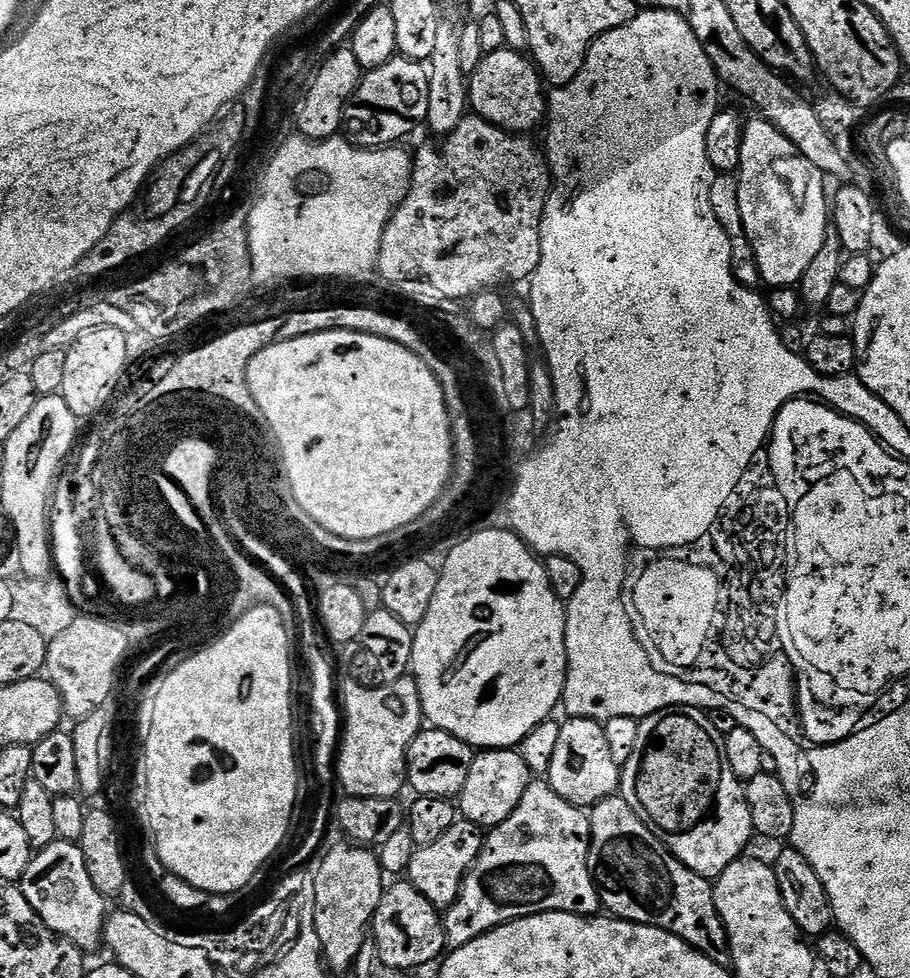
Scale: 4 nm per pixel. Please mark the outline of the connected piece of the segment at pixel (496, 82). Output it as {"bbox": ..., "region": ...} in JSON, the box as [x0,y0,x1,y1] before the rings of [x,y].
{"bbox":[467,46,546,134],"region":[[[505,46],[489,52],[467,81],[471,111],[497,128],[513,134],[528,134],[546,120],[546,84],[527,55]]]}

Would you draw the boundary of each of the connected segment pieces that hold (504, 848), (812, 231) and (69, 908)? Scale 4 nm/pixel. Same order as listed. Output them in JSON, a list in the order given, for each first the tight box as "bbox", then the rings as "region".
[{"bbox":[443,782,601,948],"region":[[[533,782],[526,790],[526,794],[522,794],[522,802],[518,802],[518,806],[514,810],[514,814],[510,814],[510,818],[506,818],[506,822],[502,822],[498,827],[491,829],[487,833],[484,849],[480,854],[474,866],[466,874],[466,878],[460,887],[460,893],[454,903],[443,913],[444,933],[448,939],[448,948],[461,948],[466,946],[466,942],[474,942],[474,938],[478,938],[482,934],[486,934],[492,928],[497,928],[500,924],[505,924],[511,920],[521,920],[527,916],[534,914],[542,914],[543,912],[569,912],[575,916],[595,916],[601,911],[600,892],[596,889],[596,884],[592,880],[592,869],[588,866],[588,851],[592,845],[592,821],[589,813],[582,808],[576,808],[570,802],[566,802],[566,798],[559,796],[553,788],[546,782]]]},{"bbox":[738,119,830,290],"region":[[[755,119],[745,123],[742,138],[742,158],[738,173],[738,206],[742,210],[742,226],[748,241],[752,243],[752,252],[758,258],[761,281],[765,285],[769,284],[768,288],[772,290],[790,288],[799,285],[810,262],[814,262],[818,250],[822,250],[822,242],[830,235],[830,196],[824,193],[826,176],[769,120]]]},{"bbox":[18,839,106,950],"region":[[[57,839],[50,846],[39,849],[33,855],[30,866],[26,866],[26,874],[18,881],[22,894],[26,894],[26,902],[34,906],[38,918],[57,936],[64,937],[79,948],[91,950],[101,947],[104,938],[104,922],[106,898],[94,890],[94,882],[90,882],[90,874],[86,870],[86,858],[82,854],[79,843]]]}]

